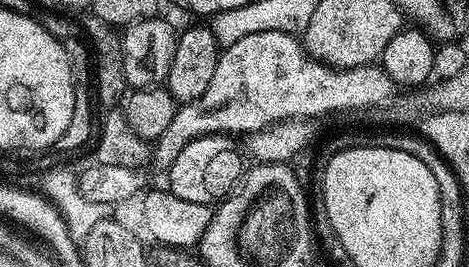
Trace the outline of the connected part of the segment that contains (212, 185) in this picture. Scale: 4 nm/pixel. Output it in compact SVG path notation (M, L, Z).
M206 134L181 148L181 156L173 160L171 169L166 171L171 193L181 200L194 200L196 204L211 206L218 204L239 185L244 173L243 158L235 147L236 139L225 134Z

